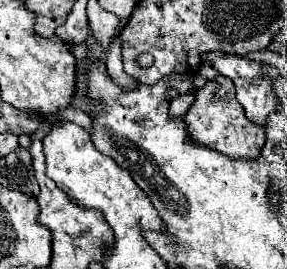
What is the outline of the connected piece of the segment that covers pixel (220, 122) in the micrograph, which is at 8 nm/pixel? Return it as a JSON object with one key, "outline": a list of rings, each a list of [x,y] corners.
{"outline":[[[216,77],[196,91],[196,101],[184,115],[188,137],[202,147],[214,149],[230,159],[258,159],[264,145],[264,127],[254,125],[244,117],[244,109],[236,99],[234,83],[226,77]]]}

